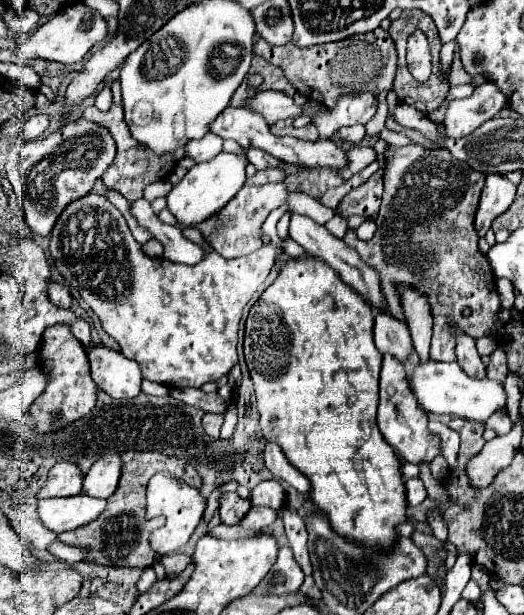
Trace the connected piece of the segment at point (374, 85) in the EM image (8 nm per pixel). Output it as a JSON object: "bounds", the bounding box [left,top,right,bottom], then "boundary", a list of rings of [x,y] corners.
{"bounds":[255,28,397,110],"boundary":[[[381,28],[341,42],[319,44],[313,48],[299,48],[291,42],[287,46],[271,46],[263,38],[259,38],[255,42],[255,54],[265,58],[269,64],[281,68],[285,78],[295,86],[301,96],[305,96],[307,100],[315,100],[329,110],[333,110],[337,100],[345,94],[389,92],[393,88],[393,78],[397,70],[395,44],[391,36]]]}

